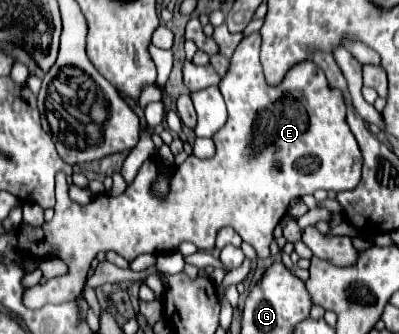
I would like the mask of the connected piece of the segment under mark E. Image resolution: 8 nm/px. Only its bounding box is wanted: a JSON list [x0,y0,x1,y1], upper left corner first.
[18,32,362,310]

